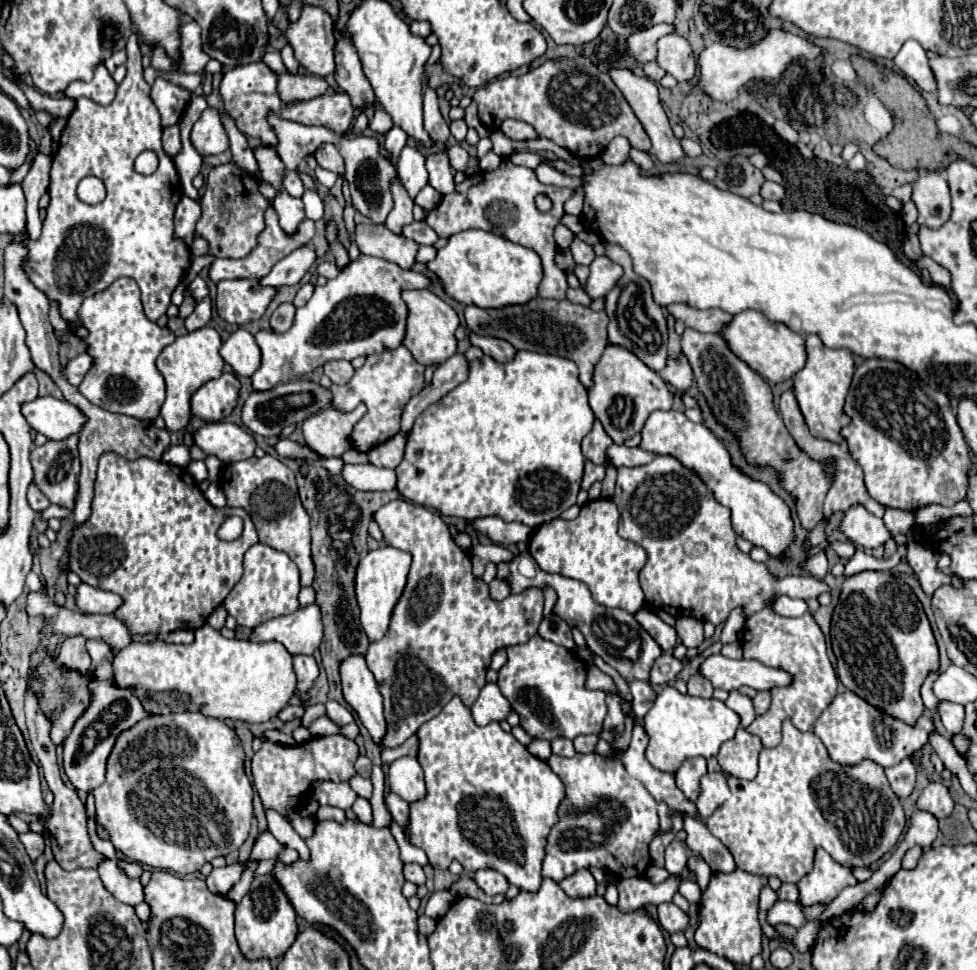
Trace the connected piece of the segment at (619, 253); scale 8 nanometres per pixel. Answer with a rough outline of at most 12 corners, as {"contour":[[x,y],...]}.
{"contour":[[606,243],[624,275],[606,295],[608,343],[662,371],[668,327],[628,251]]}

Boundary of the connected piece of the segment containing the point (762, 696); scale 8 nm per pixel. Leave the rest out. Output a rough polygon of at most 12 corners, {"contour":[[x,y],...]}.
{"contour":[[768,691],[756,693],[752,699],[757,716],[770,706]]}

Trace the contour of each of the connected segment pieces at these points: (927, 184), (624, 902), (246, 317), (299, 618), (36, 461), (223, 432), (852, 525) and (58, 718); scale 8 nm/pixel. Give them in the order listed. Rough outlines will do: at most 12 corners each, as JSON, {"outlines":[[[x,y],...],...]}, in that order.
{"outlines":[[[936,171],[912,185],[918,225],[938,229],[950,217],[950,191]],[[680,875],[652,885],[642,877],[618,881],[620,911],[672,901]],[[256,279],[218,283],[216,309],[226,323],[264,315],[276,289]],[[318,605],[260,623],[250,641],[312,655],[322,641]],[[78,437],[30,453],[34,483],[72,507],[80,475]],[[206,423],[194,443],[224,463],[250,459],[256,441],[240,425]],[[862,505],[846,511],[840,529],[866,549],[884,545],[892,535],[880,517]],[[56,659],[40,671],[40,711],[62,745],[92,703],[92,675],[68,671]]]}

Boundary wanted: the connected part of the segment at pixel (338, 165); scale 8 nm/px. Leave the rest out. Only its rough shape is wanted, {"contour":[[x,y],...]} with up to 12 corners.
{"contour":[[322,143],[314,151],[318,165],[342,173],[342,155],[332,143]]}

